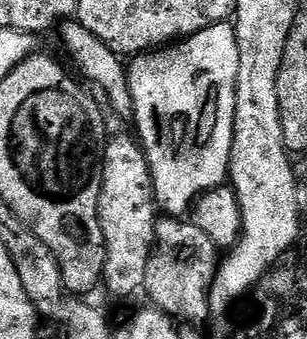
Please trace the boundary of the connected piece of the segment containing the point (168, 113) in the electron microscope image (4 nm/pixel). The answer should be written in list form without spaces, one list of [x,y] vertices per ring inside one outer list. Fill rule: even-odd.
[[[234,23],[214,24],[200,32],[191,32],[189,38],[191,40],[182,41],[183,48],[164,46],[142,53],[134,57],[126,69],[134,100],[133,119],[137,127],[143,128],[141,152],[151,171],[155,199],[168,217],[178,218],[192,211],[201,194],[228,183],[231,148],[235,145],[235,87],[239,51]]]

